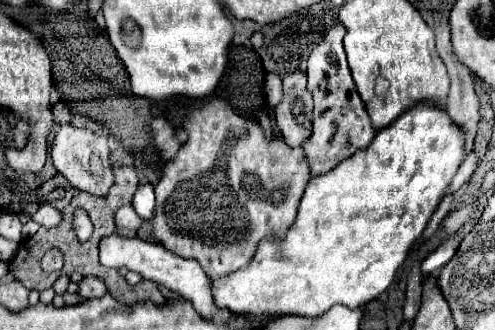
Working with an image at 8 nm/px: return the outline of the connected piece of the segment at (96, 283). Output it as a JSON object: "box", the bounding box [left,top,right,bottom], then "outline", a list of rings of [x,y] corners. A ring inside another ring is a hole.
{"box":[78,276,102,300],"outline":[[[86,276],[86,278],[80,282],[78,288],[80,288],[78,294],[80,294],[82,298],[86,298],[86,300],[90,300],[90,298],[102,298],[102,280],[98,280],[98,278]]]}

